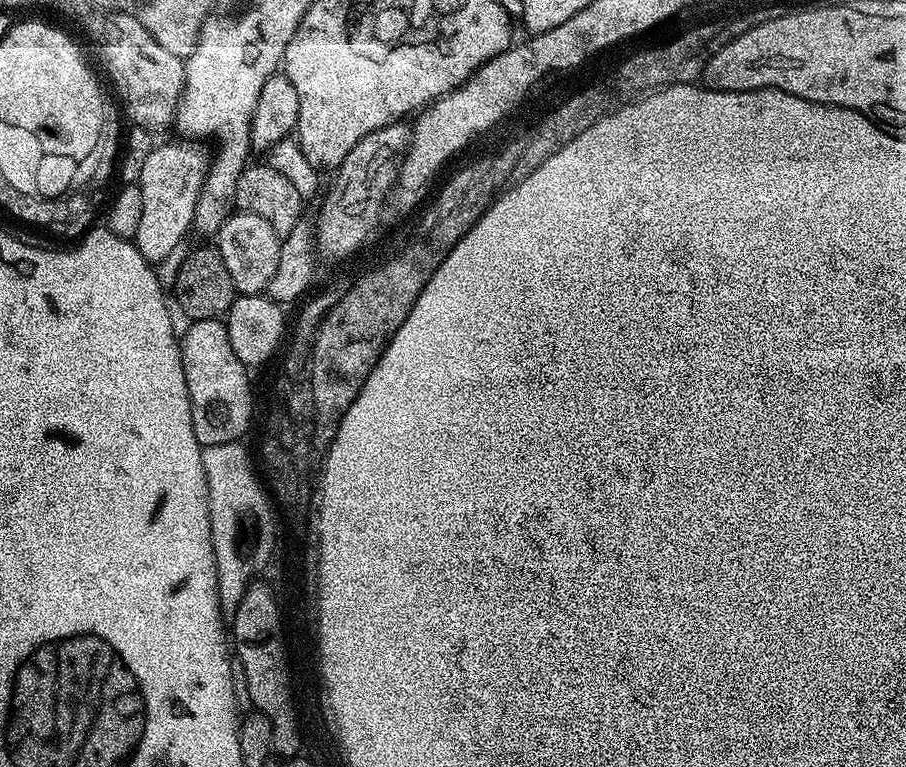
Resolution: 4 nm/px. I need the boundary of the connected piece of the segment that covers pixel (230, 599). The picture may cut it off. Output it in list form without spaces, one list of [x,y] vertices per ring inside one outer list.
[[[226,442],[202,450],[203,469],[206,473],[207,514],[210,516],[210,538],[214,548],[215,574],[218,578],[218,600],[221,616],[228,620],[234,611],[234,595],[228,570],[228,524],[241,522],[249,516],[251,523],[264,524],[268,528],[268,512],[264,512],[264,500],[260,500],[263,490],[262,480],[252,469],[252,460],[243,448],[243,443]]]

